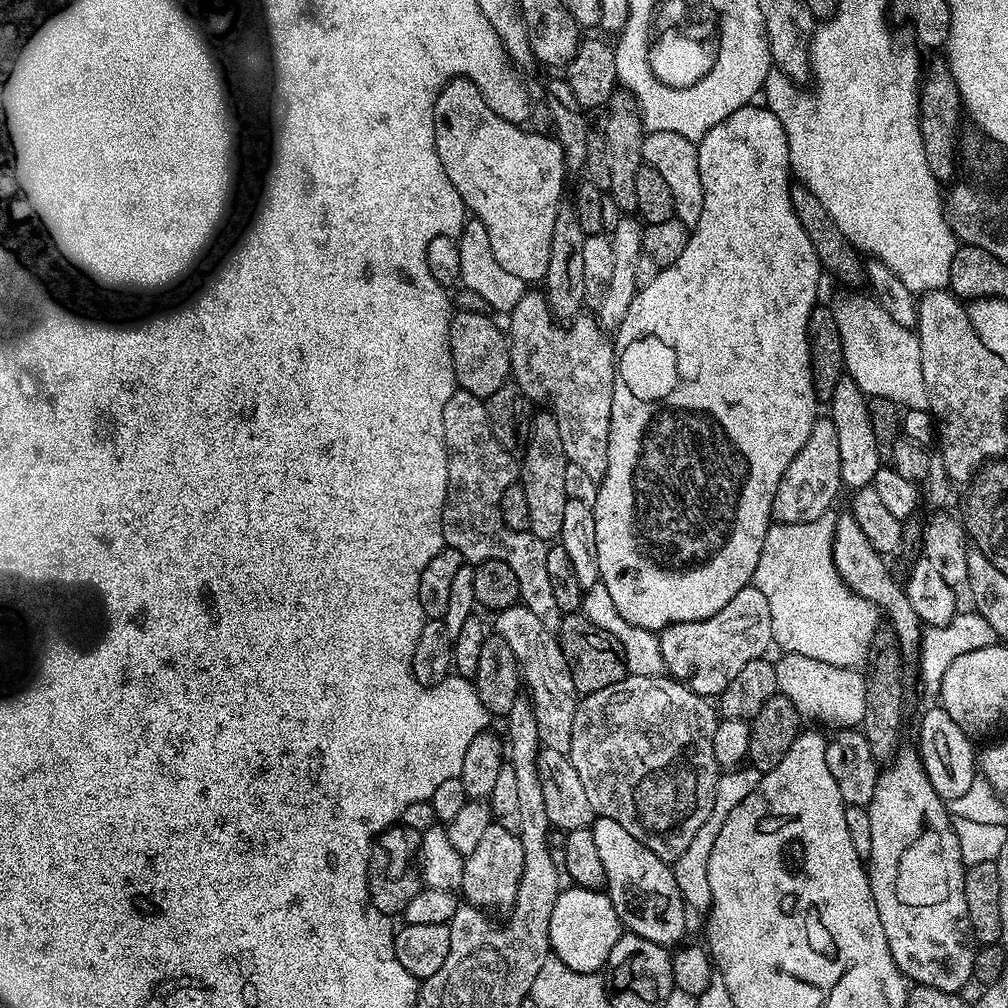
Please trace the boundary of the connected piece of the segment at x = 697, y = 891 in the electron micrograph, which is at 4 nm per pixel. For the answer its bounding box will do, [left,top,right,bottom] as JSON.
[674,766,758,914]

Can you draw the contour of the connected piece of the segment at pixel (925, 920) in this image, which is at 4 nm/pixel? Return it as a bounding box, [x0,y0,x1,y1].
[866,747,974,992]

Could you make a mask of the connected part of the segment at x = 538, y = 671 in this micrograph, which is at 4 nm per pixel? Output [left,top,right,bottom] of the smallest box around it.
[495,603,578,753]

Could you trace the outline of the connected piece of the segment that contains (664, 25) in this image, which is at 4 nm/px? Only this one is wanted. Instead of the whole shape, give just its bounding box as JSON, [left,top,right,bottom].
[646,4,720,92]

